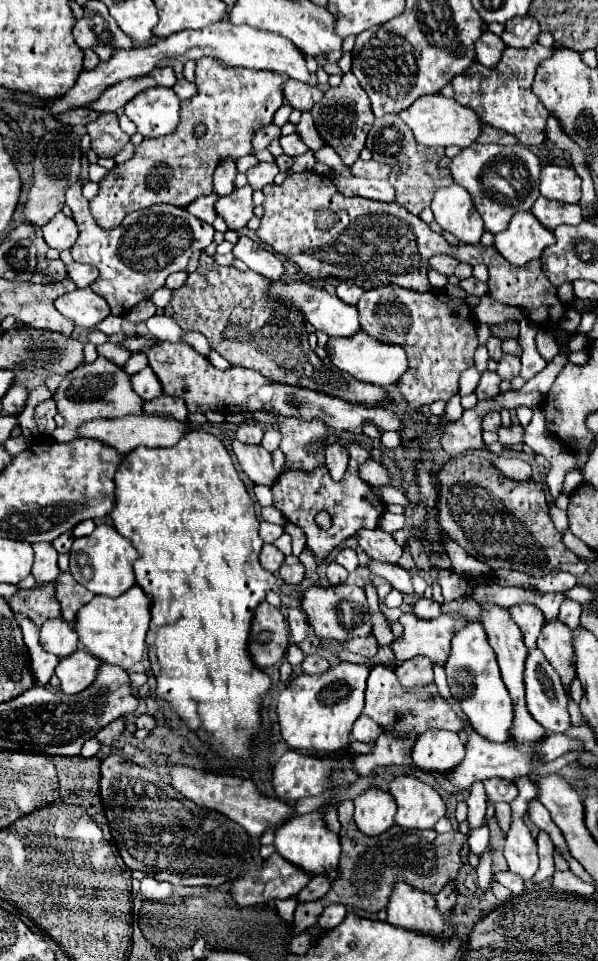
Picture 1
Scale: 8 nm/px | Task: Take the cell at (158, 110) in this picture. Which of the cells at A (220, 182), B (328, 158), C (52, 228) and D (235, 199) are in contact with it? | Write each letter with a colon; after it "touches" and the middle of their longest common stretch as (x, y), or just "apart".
A: apart
B: apart
C: apart
D: apart

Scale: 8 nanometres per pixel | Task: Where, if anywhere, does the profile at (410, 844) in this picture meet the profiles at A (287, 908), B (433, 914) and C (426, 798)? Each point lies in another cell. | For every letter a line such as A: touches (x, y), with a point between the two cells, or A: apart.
A: touches (294, 911)
B: touches (410, 885)
C: touches (412, 828)

